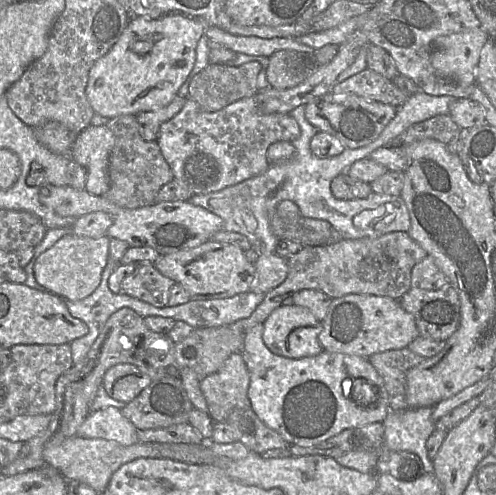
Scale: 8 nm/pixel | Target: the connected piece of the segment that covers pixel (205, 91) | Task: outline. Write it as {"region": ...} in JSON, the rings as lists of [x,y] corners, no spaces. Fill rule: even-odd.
{"region":[[[257,61],[241,66],[209,63],[191,80],[189,97],[204,111],[219,111],[257,93],[257,76],[261,67]]]}

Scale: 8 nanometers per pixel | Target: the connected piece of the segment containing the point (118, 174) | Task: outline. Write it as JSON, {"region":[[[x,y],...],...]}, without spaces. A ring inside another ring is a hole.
{"region":[[[134,115],[114,117],[106,125],[114,134],[115,143],[109,156],[110,188],[104,197],[126,209],[154,204],[159,190],[174,179],[172,169],[164,159],[158,143],[141,137]]]}

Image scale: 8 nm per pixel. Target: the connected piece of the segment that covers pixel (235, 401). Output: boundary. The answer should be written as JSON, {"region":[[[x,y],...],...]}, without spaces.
{"region":[[[241,353],[232,354],[218,371],[200,380],[207,414],[214,422],[225,422],[235,408],[251,407],[247,396],[249,382],[249,371]]]}

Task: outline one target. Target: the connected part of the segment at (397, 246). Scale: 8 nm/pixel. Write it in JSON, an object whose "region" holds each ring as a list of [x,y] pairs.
{"region":[[[401,231],[386,233],[377,238],[365,237],[352,240],[338,238],[325,245],[304,246],[300,251],[287,258],[288,275],[286,279],[265,294],[264,299],[250,317],[241,319],[230,326],[233,330],[246,332],[256,324],[263,324],[268,316],[282,305],[283,300],[304,289],[321,291],[332,299],[348,294],[365,294],[386,296],[399,300],[411,288],[412,268],[426,255],[428,255],[427,252],[407,232]]]}

